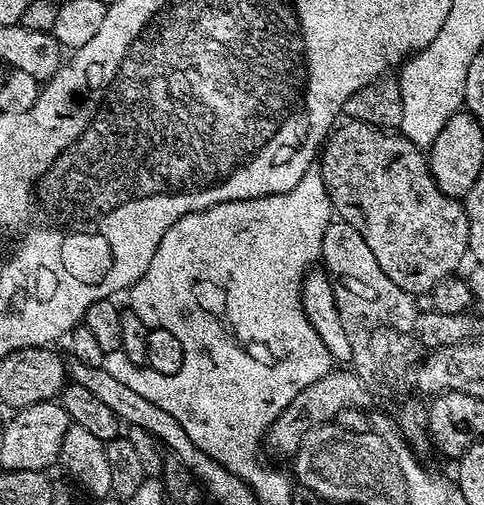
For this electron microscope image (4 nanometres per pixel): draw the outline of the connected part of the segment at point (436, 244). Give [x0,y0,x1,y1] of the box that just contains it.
[318,120,468,296]

